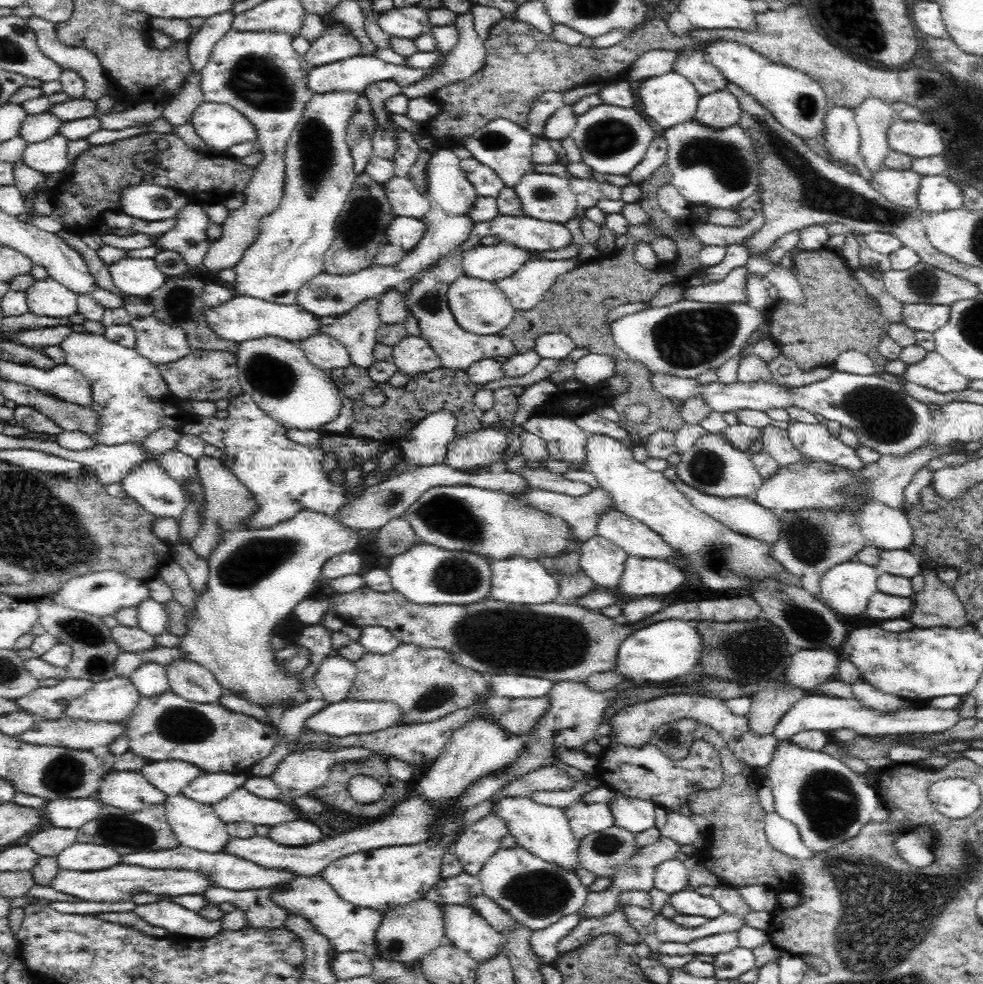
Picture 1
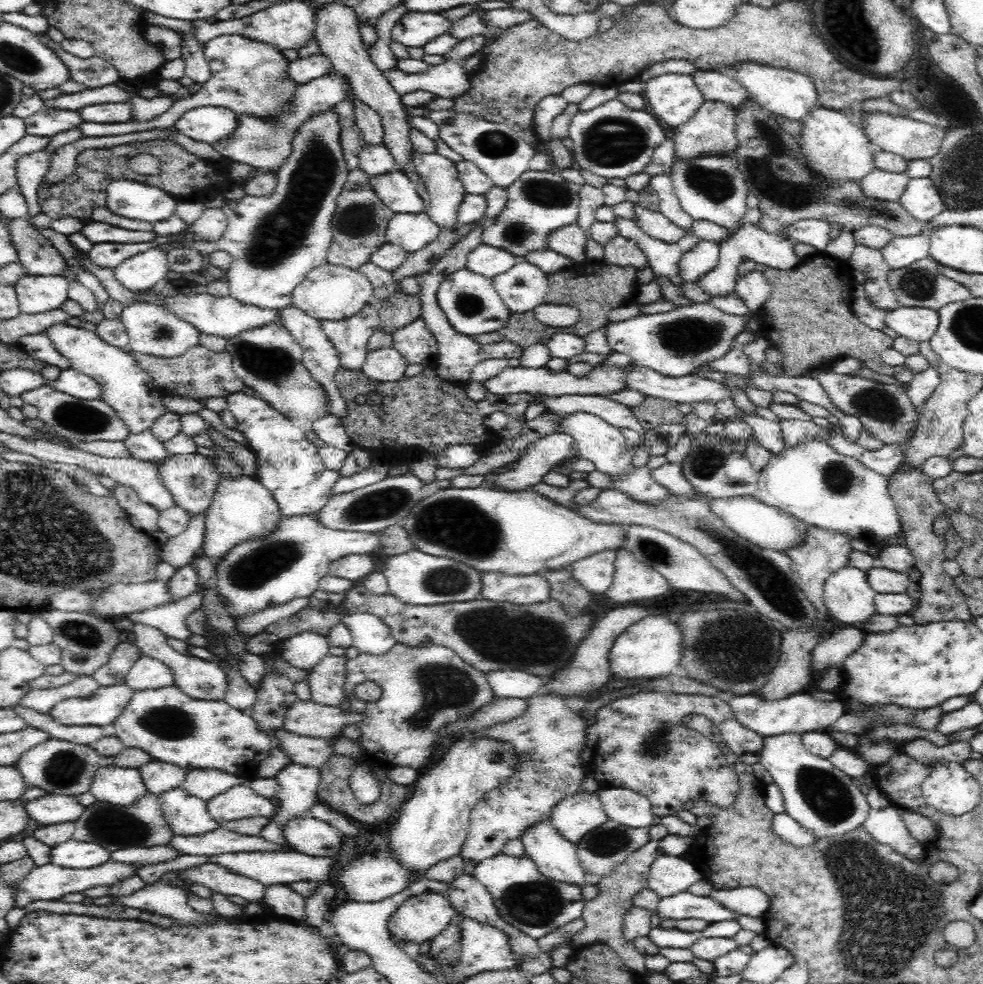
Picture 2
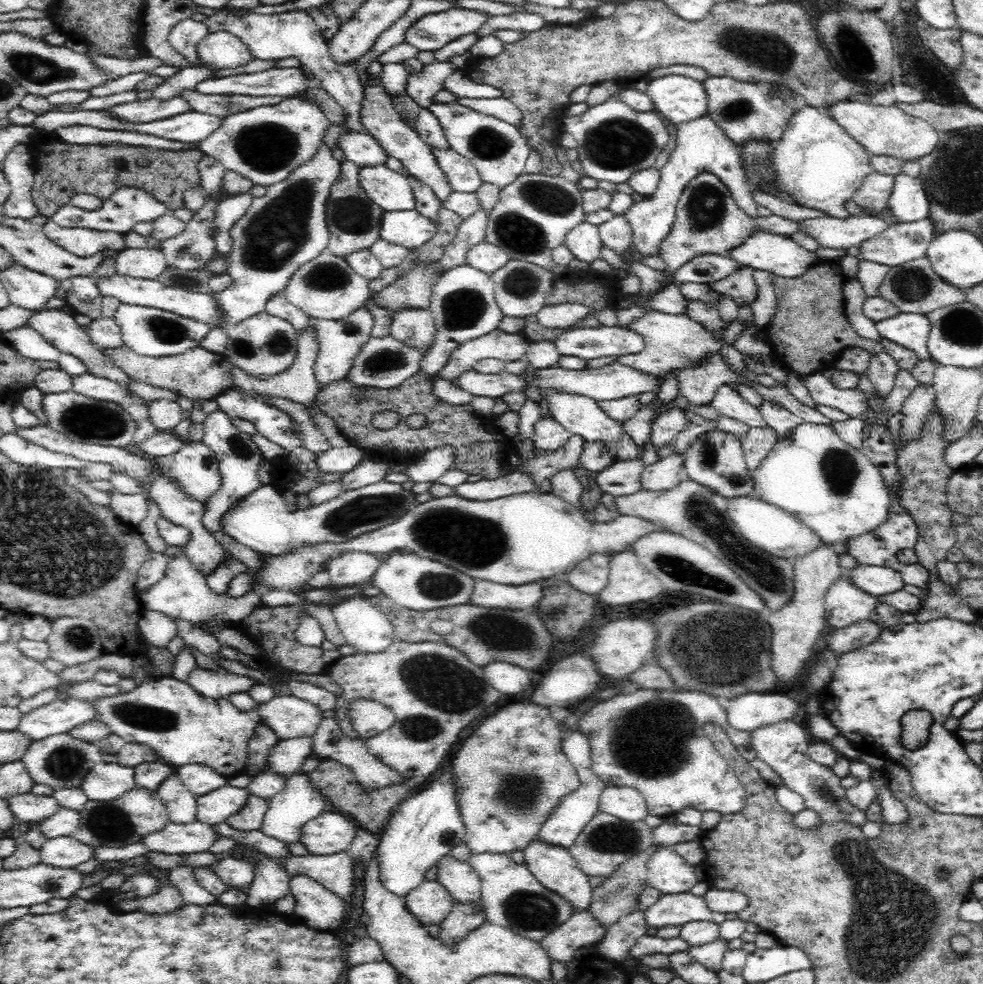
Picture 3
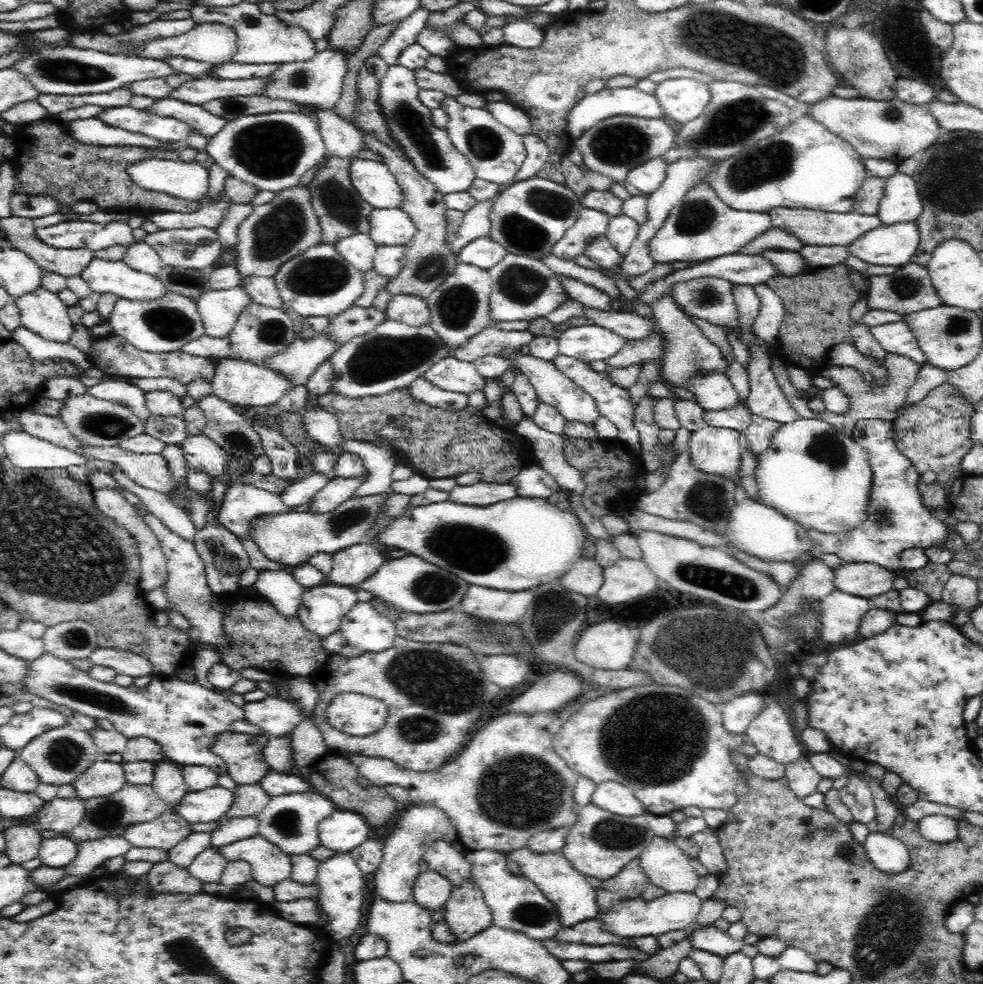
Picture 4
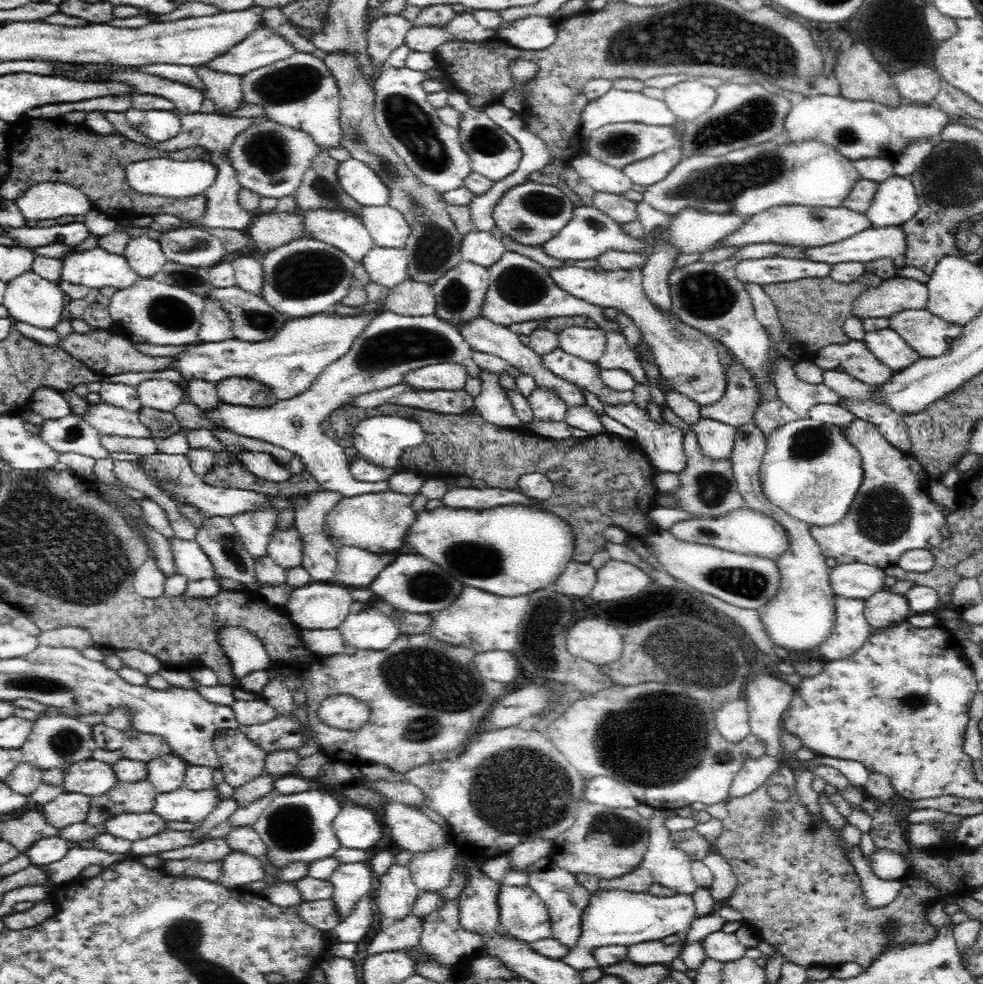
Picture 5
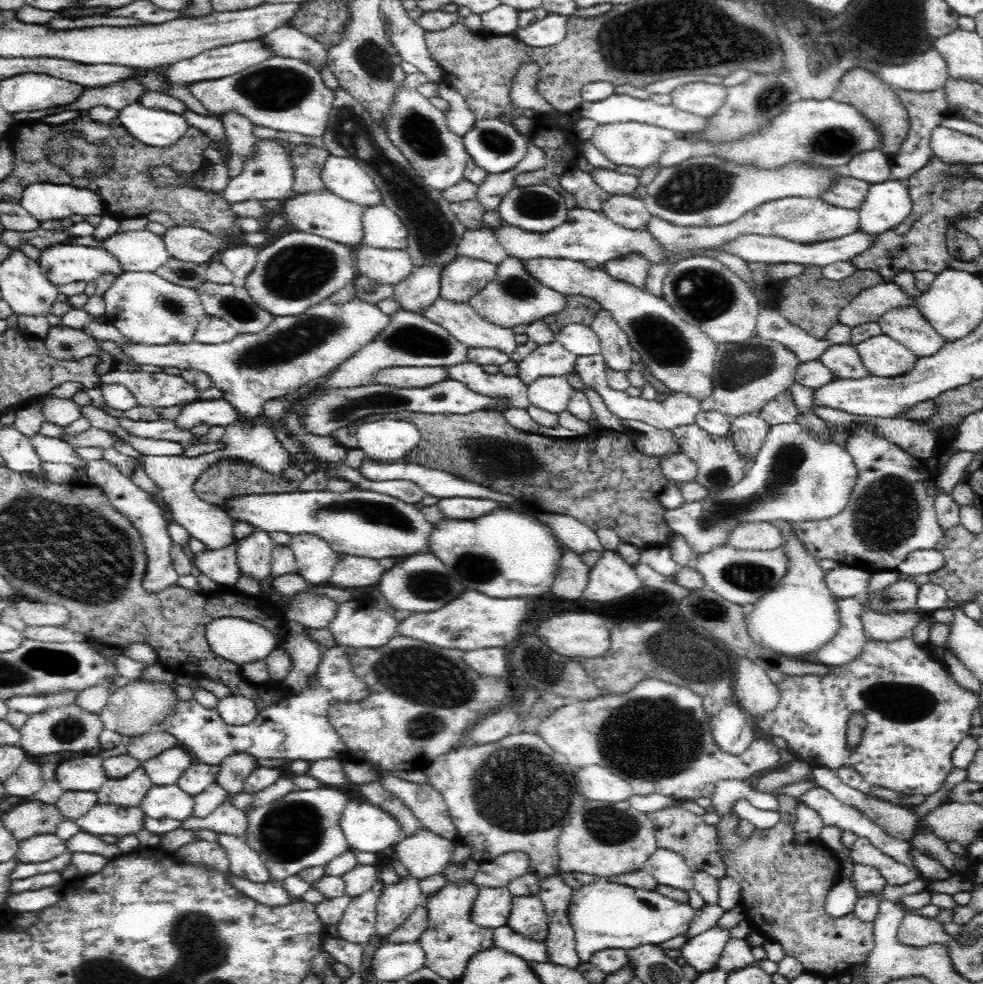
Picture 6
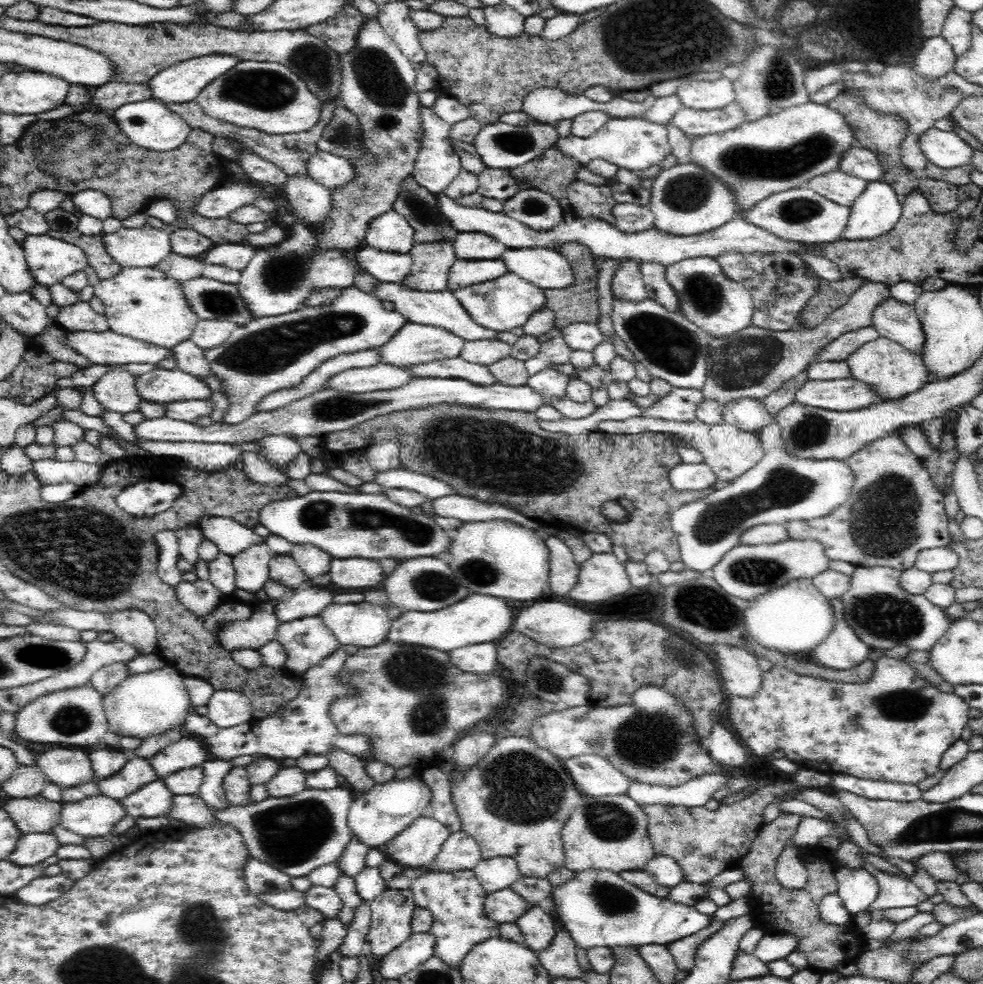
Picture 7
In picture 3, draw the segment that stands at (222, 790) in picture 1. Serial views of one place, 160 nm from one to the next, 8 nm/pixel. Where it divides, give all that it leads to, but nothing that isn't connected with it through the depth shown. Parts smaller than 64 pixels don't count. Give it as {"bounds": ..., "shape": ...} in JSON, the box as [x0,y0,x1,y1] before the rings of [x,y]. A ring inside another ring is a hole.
{"bounds":[176,764,228,798],"shape":[[[187,764],[177,767],[176,776],[196,798],[228,784],[228,778],[203,764]]]}

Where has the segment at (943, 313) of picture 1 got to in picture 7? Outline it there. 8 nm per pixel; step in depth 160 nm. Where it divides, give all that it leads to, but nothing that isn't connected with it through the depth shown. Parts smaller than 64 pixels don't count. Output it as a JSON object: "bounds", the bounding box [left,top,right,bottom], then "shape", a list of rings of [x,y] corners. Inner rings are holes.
{"bounds":[847,337,926,400],"shape":[[[878,337],[866,344],[861,344],[847,358],[853,378],[873,386],[883,400],[896,400],[916,392],[926,383],[926,365],[919,354],[910,352],[893,340]]]}

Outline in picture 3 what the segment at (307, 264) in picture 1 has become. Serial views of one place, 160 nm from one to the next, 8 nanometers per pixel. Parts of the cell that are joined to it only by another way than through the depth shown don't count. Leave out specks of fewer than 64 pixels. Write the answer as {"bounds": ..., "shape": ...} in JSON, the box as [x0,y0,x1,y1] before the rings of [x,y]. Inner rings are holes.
{"bounds":[214,138,341,327],"shape":[[[324,138],[318,151],[312,158],[300,164],[298,168],[288,174],[288,178],[280,180],[266,187],[264,196],[252,198],[248,210],[230,226],[230,239],[232,250],[226,256],[231,286],[228,286],[220,294],[214,293],[219,311],[225,318],[226,327],[234,327],[235,324],[254,315],[265,312],[265,304],[274,296],[285,294],[288,281],[292,275],[303,265],[322,254],[327,248],[331,234],[327,225],[327,200],[331,193],[332,185],[339,179],[341,171],[340,161],[334,157],[334,150],[330,149]]]}

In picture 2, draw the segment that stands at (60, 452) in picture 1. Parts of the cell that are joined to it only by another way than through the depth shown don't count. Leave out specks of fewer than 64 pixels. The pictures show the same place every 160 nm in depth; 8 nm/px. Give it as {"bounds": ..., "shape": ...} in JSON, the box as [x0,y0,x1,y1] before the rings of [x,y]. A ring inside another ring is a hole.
{"bounds":[123,429,172,463],"shape":[[[150,429],[135,435],[128,435],[123,443],[128,453],[130,453],[128,457],[144,462],[163,463],[172,455],[167,451],[164,443],[152,435]]]}

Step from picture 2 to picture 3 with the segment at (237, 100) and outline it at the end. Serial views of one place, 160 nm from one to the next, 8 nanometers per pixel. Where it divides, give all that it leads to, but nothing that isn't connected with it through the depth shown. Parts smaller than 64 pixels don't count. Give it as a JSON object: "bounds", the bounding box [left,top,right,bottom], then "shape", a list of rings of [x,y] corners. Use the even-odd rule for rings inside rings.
{"bounds":[198,31,256,69],"shape":[[[222,31],[209,33],[198,44],[198,55],[214,69],[236,69],[256,59],[242,40]]]}

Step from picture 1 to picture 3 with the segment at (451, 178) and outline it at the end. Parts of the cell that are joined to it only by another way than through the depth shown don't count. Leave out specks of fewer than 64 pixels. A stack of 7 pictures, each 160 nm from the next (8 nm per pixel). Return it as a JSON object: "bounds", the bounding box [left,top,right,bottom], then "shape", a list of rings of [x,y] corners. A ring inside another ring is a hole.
{"bounds":[285,86,454,320],"shape":[[[374,86],[374,88],[366,90],[362,101],[361,121],[367,132],[388,153],[388,157],[398,159],[410,175],[428,185],[443,206],[451,192],[454,191],[447,176],[442,172],[438,161],[436,161],[436,155],[432,153],[432,148],[419,138],[412,126],[408,126],[402,121],[400,115],[396,113],[394,105],[392,105],[391,96],[381,86]],[[324,249],[319,257],[303,264],[288,281],[285,298],[294,306],[300,307],[313,320],[342,320],[350,316],[352,312],[365,306],[365,302],[371,299],[370,284],[363,276],[360,276],[346,261],[344,257],[336,257]]]}

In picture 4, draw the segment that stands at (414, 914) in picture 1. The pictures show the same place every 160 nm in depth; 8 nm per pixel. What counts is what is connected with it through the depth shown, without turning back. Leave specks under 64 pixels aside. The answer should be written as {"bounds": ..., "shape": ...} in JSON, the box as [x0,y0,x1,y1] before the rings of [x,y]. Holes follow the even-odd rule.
{"bounds":[411,870,452,914],"shape":[[[433,870],[421,872],[412,888],[411,900],[419,907],[428,909],[430,914],[443,909],[449,899],[452,884],[440,873]]]}

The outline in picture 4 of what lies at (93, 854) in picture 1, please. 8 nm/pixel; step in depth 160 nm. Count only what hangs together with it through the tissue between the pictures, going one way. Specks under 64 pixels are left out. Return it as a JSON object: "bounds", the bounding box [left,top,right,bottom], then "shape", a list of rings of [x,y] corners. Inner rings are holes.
{"bounds":[37,834,78,868],"shape":[[[60,834],[44,839],[37,856],[47,867],[64,868],[77,857],[78,843],[70,836]]]}

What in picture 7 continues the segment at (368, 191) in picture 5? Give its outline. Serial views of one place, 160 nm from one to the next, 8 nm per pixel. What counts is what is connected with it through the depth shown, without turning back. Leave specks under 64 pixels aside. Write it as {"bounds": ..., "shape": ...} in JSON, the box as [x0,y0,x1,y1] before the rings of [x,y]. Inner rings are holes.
{"bounds":[308,152,355,191],"shape":[[[318,152],[308,163],[308,175],[331,191],[355,179],[354,162],[328,152]]]}

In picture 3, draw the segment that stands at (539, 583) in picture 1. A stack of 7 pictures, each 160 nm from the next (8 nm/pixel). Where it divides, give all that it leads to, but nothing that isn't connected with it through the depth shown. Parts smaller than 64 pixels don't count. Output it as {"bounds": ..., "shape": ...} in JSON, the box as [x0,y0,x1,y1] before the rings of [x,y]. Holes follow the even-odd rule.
{"bounds":[470,580,543,610],"shape":[[[475,580],[470,602],[476,606],[524,610],[534,607],[543,597],[537,582],[528,584],[492,584],[489,580]]]}

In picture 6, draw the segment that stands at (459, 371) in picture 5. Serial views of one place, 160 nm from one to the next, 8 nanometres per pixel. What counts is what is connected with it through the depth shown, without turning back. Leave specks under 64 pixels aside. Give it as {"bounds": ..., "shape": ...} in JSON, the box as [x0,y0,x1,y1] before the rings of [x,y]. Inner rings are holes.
{"bounds":[373,366,448,389],"shape":[[[403,366],[379,370],[373,376],[373,384],[405,389],[428,388],[448,379],[446,366]]]}

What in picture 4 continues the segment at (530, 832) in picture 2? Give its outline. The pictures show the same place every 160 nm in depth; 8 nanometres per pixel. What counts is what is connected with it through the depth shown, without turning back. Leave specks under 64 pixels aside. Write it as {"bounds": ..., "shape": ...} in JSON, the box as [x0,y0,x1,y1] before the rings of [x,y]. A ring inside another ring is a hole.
{"bounds":[507,846,598,926],"shape":[[[526,846],[507,853],[507,860],[515,860],[520,865],[523,875],[535,882],[544,896],[553,902],[559,912],[561,926],[575,925],[598,915],[596,889],[586,881],[584,875],[580,874],[570,864],[561,850],[556,852],[532,852],[532,849]]]}

